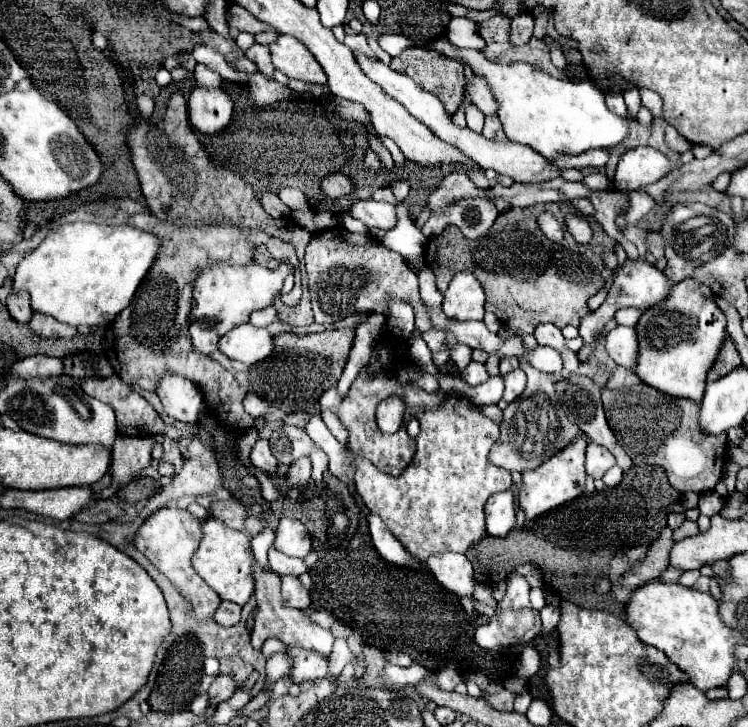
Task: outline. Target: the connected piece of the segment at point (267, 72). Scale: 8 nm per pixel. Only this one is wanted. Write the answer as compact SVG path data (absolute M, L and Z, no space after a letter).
M254 43L254 45L246 51L246 57L248 57L250 61L256 63L258 71L260 71L264 77L272 79L274 71L272 71L272 63L270 63L270 51L268 51L268 45L258 45L258 43Z

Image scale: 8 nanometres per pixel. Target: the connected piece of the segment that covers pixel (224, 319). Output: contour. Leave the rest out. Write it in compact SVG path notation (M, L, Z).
M210 263L202 269L202 275L194 283L194 299L190 313L190 337L194 347L200 353L210 355L218 347L218 339L230 329L248 323L254 311L266 309L272 305L274 297L280 293L286 273L278 269L266 269L258 263L250 265L232 265L232 263Z

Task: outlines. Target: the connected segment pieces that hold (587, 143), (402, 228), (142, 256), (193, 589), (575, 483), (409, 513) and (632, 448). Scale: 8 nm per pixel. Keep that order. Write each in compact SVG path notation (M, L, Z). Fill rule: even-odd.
M444 37L432 41L428 47L450 59L454 59L454 55L460 57L476 75L484 77L498 103L498 117L506 137L514 143L532 147L548 161L556 155L580 155L588 149L612 149L628 137L628 117L614 115L606 107L602 93L592 83L554 79L528 63L490 63L480 51L458 49Z
M403 201L397 204L397 213L396 227L388 231L380 243L405 258L424 254L428 240L409 218Z
M64 223L52 229L46 239L26 255L14 275L14 291L28 291L32 309L52 315L68 325L112 323L128 307L138 283L156 263L162 239L132 225L106 223Z
M158 509L152 513L144 525L140 527L134 543L138 551L142 551L166 577L172 579L172 583L178 587L178 591L192 603L198 619L210 619L216 609L220 607L220 595L208 587L206 581L200 579L200 575L192 567L192 555L196 553L202 539L202 523L186 509Z
M582 437L582 439L576 439L574 443L570 443L570 447L566 447L566 451L554 455L554 459L548 459L540 467L522 473L524 489L518 495L518 503L520 503L520 509L524 511L528 521L532 521L532 519L536 519L536 517L560 507L562 503L572 501L572 499L582 495L584 479L586 479L584 451L586 451L586 439Z
M446 393L446 399L436 409L418 411L416 419L420 421L420 435L416 437L416 453L412 463L400 477L390 477L374 467L374 463L354 463L356 491L362 497L364 505L382 517L386 527L396 535L396 539L414 553L416 559L426 561L434 553L442 551L468 551L472 545L486 537L484 523L484 505L486 501L500 491L512 487L512 477L508 471L490 463L488 453L492 445L500 439L500 427L486 419L480 407L472 405L464 395Z
M638 383L622 389L602 387L602 403L610 429L618 443L632 453L634 465L662 467L670 485L680 493L712 491L724 471L726 433L702 435L698 431L698 405L686 399L672 399L660 391Z

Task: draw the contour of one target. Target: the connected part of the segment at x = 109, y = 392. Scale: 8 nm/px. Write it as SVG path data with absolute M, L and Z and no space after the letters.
M118 375L112 377L88 377L82 379L82 389L86 395L110 405L116 411L116 423L118 423L118 433L120 435L130 435L130 437L156 437L162 435L164 429L164 421L160 419L160 415L148 405L142 403L144 397L140 393L136 393L130 385L126 385Z

